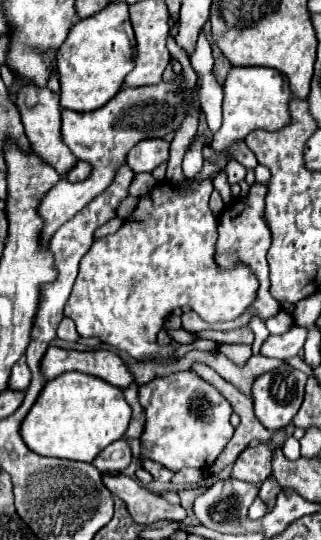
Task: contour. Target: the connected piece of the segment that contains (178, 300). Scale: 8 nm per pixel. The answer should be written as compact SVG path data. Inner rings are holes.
M210 180L196 184L188 194L178 192L170 182L156 184L154 190L140 196L138 208L130 214L130 218L116 234L104 236L92 244L80 262L80 274L64 308L64 314L74 320L80 336L98 338L102 344L122 350L140 362L152 360L164 364L168 360L178 360L178 356L171 344L159 345L156 334L174 308L190 306L200 314L202 320L224 322L238 318L254 302L258 280L254 278L252 270L248 266L220 270L214 260L218 220L208 208L212 190L214 186Z

